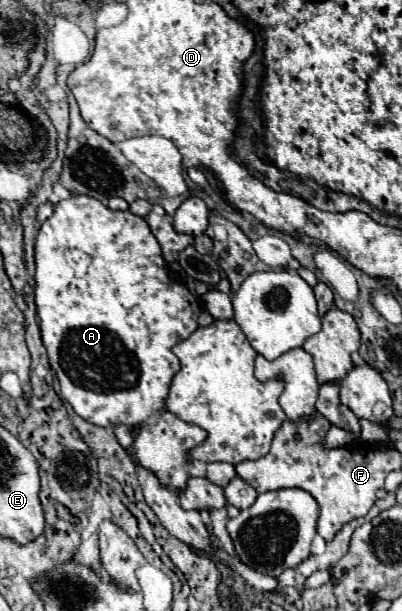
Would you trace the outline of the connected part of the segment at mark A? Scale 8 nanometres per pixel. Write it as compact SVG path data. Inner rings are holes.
M73 193L69 199L63 199L53 205L53 215L41 225L41 229L35 237L35 277L33 279L35 279L35 303L37 303L37 315L39 315L39 329L41 329L43 345L49 355L49 365L61 383L61 397L75 409L75 413L89 423L114 429L119 423L141 425L147 421L147 417L151 413L161 411L163 399L167 397L167 391L171 387L171 375L175 375L175 371L179 371L179 359L173 355L171 349L175 343L187 339L187 335L191 335L191 331L195 331L195 327L199 327L197 317L201 313L201 303L167 267L167 263L161 255L161 247L159 247L157 239L153 237L147 221L139 215L133 215L131 211L113 211L89 195ZM81 255L85 255L89 261L85 273L77 273Z

